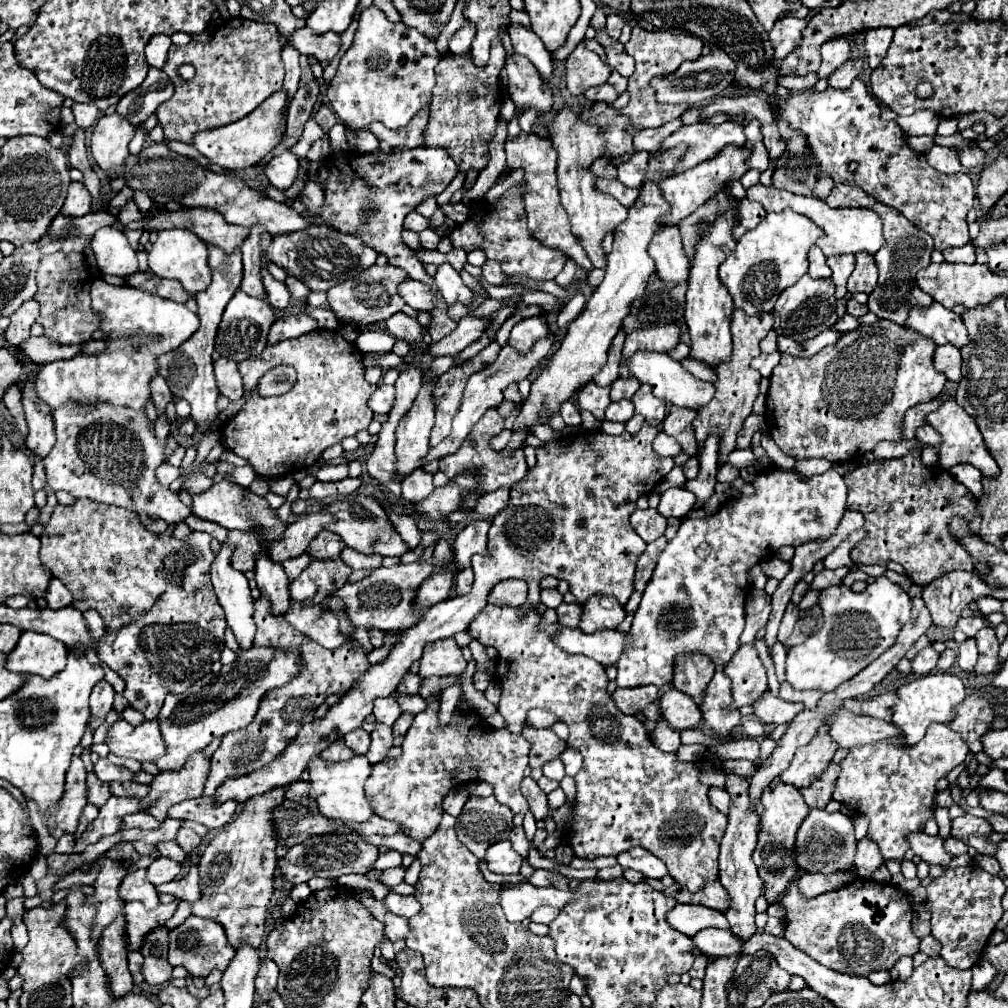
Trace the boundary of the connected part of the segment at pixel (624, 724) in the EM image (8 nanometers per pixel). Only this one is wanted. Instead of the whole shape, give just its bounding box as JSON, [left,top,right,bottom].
[469,605,727,893]

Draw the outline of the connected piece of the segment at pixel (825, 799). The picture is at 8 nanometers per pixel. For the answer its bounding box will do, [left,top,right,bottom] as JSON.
[799,763,841,809]

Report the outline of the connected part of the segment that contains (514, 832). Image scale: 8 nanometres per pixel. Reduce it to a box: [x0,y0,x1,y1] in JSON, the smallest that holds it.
[507,827,529,859]

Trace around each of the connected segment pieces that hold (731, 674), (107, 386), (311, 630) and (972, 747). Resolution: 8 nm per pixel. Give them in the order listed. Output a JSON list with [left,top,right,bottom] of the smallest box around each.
[[725,643,767,709],[37,279,199,411],[285,601,345,649],[947,693,993,753]]

